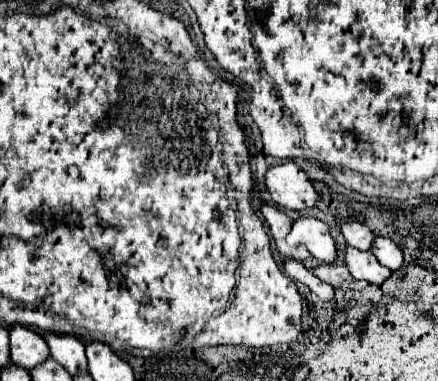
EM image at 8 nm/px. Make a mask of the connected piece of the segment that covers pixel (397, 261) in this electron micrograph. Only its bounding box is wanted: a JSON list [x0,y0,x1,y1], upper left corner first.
[371,236,403,270]

